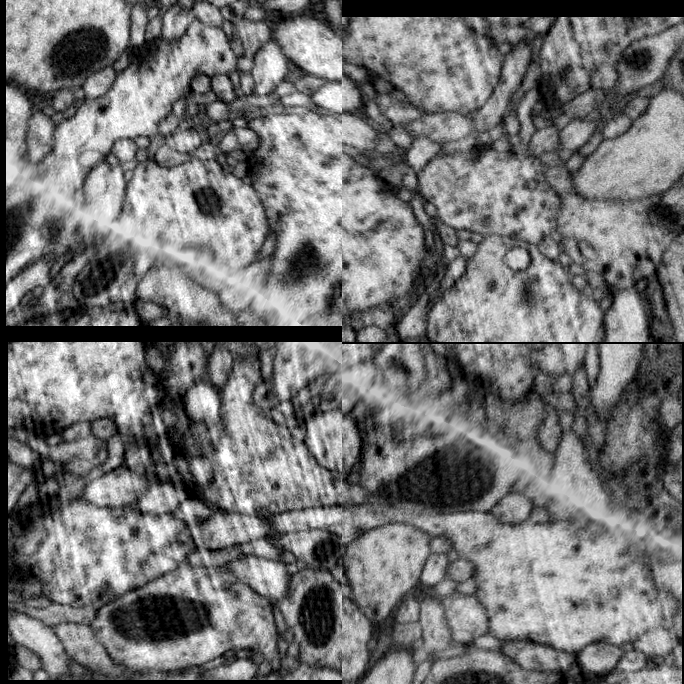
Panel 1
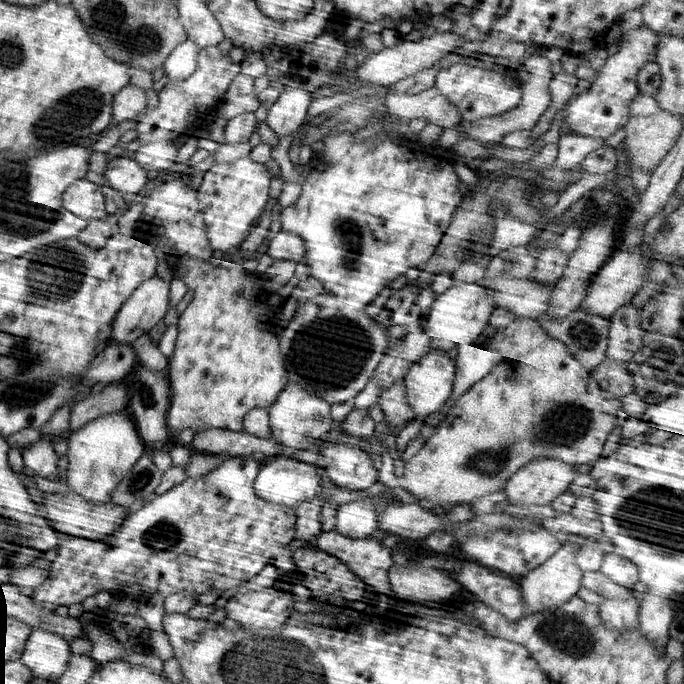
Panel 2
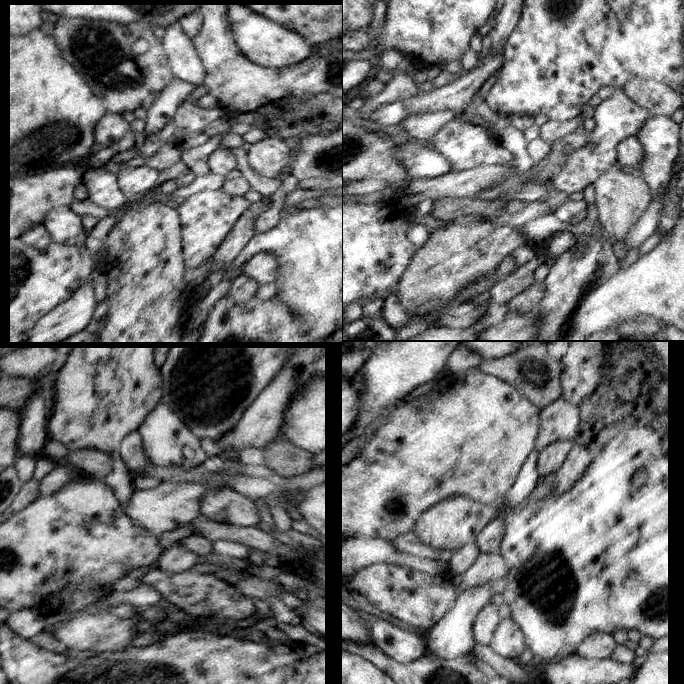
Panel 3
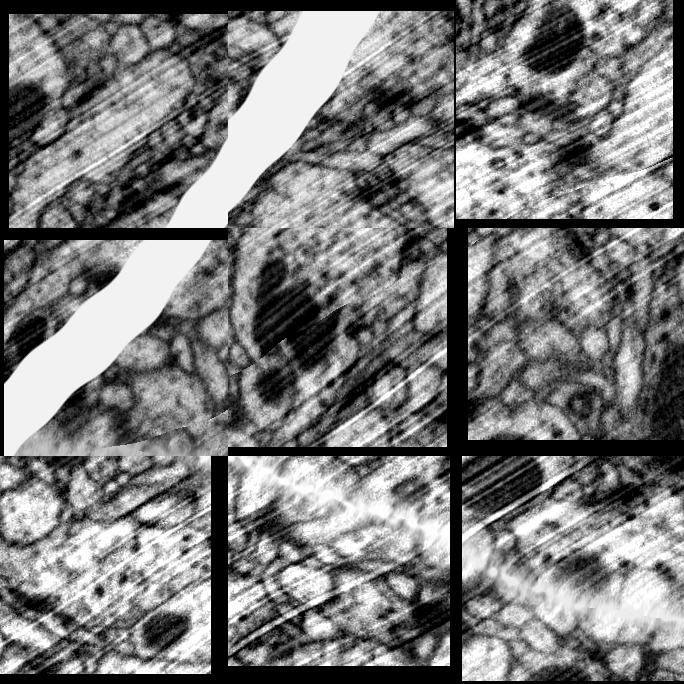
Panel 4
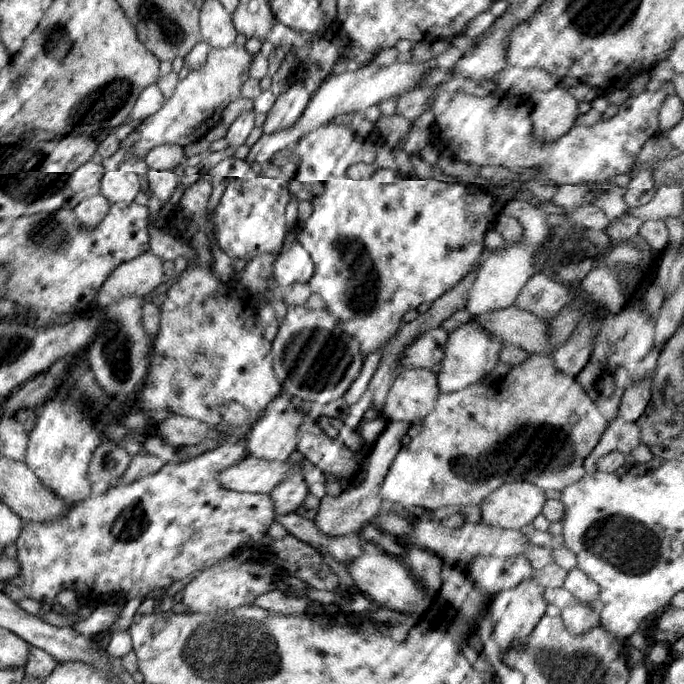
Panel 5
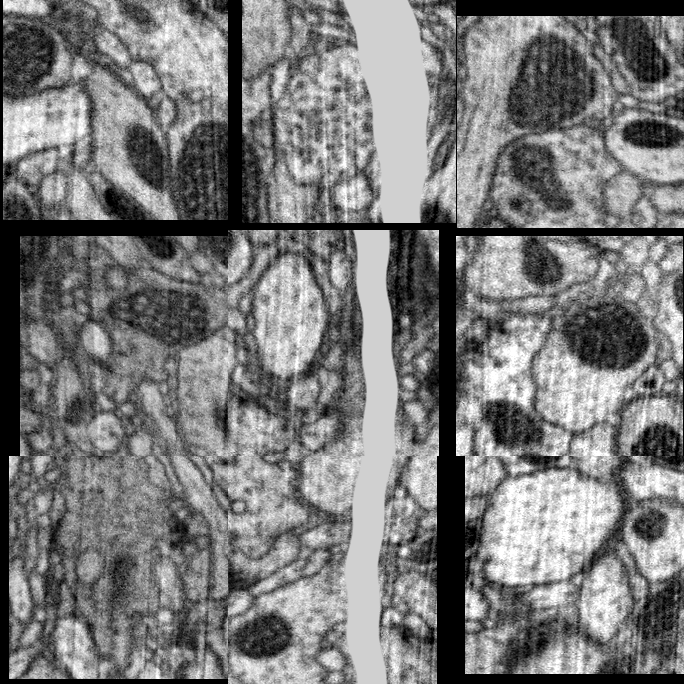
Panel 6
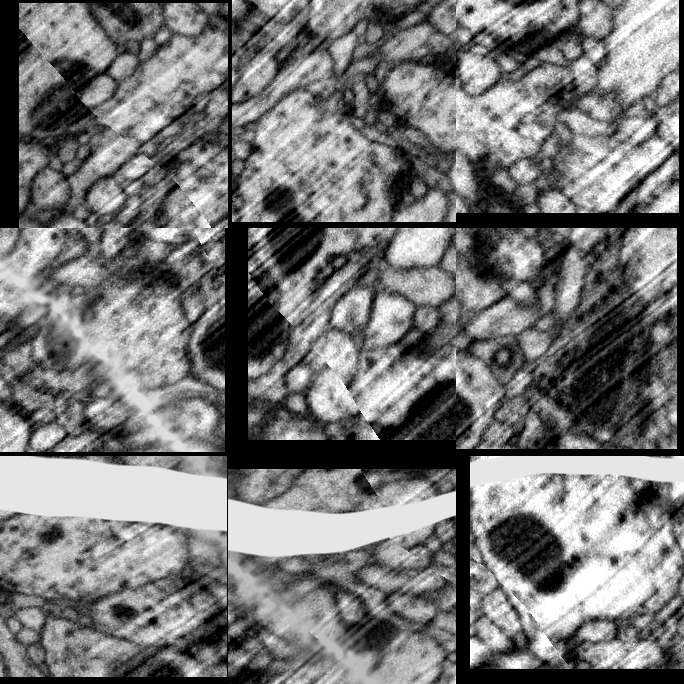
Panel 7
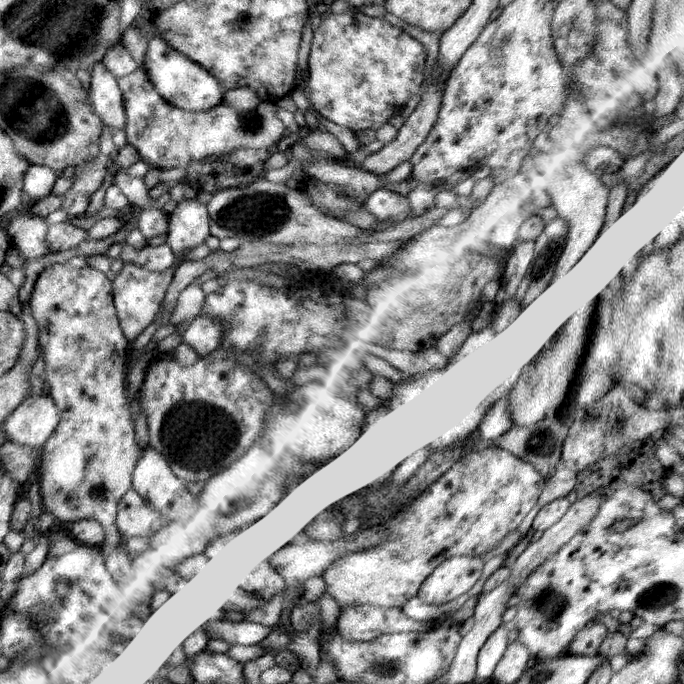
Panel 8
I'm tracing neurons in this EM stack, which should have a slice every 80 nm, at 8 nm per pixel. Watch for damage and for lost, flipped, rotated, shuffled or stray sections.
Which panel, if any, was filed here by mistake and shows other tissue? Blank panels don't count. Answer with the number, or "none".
6

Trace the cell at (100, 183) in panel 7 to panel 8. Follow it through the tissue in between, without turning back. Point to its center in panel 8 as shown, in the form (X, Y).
(27, 233)

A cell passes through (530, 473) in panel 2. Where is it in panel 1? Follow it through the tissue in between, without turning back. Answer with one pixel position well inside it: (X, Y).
(379, 569)

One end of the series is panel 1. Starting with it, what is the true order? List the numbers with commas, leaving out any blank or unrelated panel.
1, 4, 7, 5, 2, 3, 8

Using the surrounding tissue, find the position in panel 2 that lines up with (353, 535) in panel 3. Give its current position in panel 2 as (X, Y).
(453, 498)

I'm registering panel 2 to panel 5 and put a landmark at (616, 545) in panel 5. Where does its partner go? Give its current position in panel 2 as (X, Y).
(648, 520)

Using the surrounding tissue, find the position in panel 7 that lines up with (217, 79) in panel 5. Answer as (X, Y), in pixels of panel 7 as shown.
(183, 68)

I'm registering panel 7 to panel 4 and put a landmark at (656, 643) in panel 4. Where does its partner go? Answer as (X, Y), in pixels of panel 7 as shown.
(583, 633)

